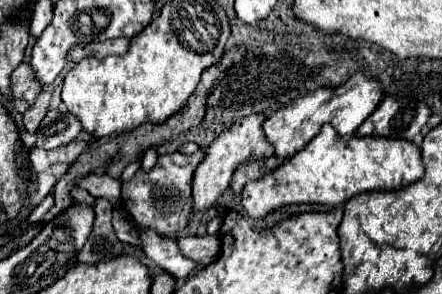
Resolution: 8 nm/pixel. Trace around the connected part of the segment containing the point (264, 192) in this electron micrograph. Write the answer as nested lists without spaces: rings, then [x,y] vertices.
[[[325,124],[325,126],[321,128],[319,136],[315,136],[315,140],[311,140],[311,144],[307,144],[307,148],[301,148],[291,160],[285,160],[279,168],[275,168],[273,172],[265,174],[265,176],[259,178],[259,180],[249,180],[249,182],[245,184],[241,196],[243,196],[243,208],[245,208],[245,212],[247,212],[249,216],[253,216],[253,218],[263,218],[263,216],[267,216],[271,210],[281,208],[281,206],[287,206],[287,204],[323,204],[323,206],[341,206],[341,204],[345,204],[349,198],[353,198],[355,194],[361,194],[361,192],[373,192],[373,190],[397,190],[397,188],[403,188],[403,186],[411,184],[411,182],[419,180],[423,174],[425,174],[425,168],[423,168],[423,160],[421,160],[421,150],[419,150],[419,146],[415,146],[413,142],[407,142],[407,140],[379,140],[379,136],[351,136],[349,140],[345,140],[345,138],[341,138],[341,136],[335,132],[335,128],[333,128],[331,124]]]

